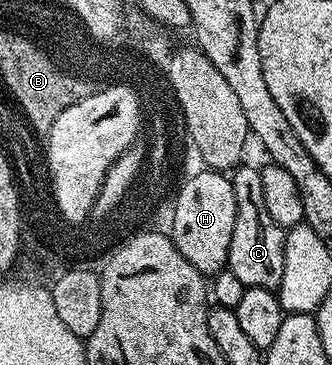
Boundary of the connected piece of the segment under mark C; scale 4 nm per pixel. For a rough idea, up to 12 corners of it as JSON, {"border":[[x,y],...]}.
{"border":[[258,167],[231,176],[237,218],[227,268],[278,289],[285,230],[265,207]]}

